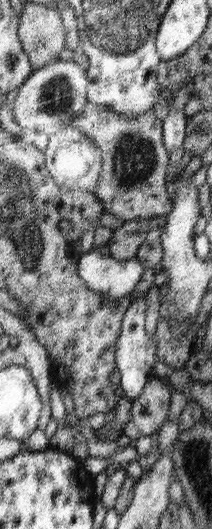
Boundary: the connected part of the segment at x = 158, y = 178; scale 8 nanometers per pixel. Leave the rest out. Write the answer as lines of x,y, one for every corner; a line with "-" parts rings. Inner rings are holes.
88,101
82,116
73,116
70,125
79,127
101,151
101,172
95,194
104,211
125,222
150,220
171,212
171,193
165,185
170,153
165,148
163,122
155,116
153,108
131,118
109,110
109,106

